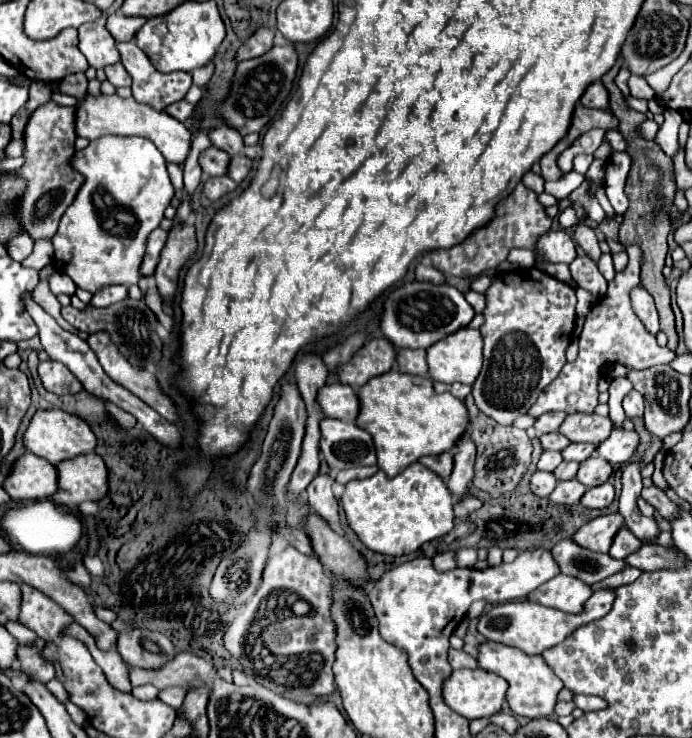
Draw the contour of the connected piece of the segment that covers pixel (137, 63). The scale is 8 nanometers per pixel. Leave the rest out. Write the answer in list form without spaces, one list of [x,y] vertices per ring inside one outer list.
[[[122,42],[118,44],[118,50],[122,64],[132,78],[132,96],[140,104],[148,104],[154,110],[164,110],[168,104],[182,100],[192,86],[192,76],[188,72],[156,72],[136,42]]]

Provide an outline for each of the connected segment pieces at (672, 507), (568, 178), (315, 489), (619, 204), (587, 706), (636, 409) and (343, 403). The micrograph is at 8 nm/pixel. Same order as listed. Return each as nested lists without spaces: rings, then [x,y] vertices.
[[[650,486],[650,488],[642,488],[642,498],[648,502],[648,504],[652,504],[664,518],[670,518],[670,516],[674,516],[674,512],[676,512],[676,504],[664,494],[664,490],[660,490],[658,486]]]
[[[572,170],[572,172],[568,172],[562,180],[546,182],[546,192],[552,194],[552,196],[556,196],[558,200],[562,200],[562,198],[570,196],[582,182],[584,182],[584,176],[582,176],[582,174],[576,174],[576,172]]]
[[[318,474],[312,484],[306,490],[308,496],[308,504],[310,508],[322,518],[326,520],[334,530],[340,530],[340,516],[338,516],[338,500],[334,498],[332,492],[332,484],[334,480],[326,474]]]
[[[612,152],[612,156],[606,162],[604,190],[618,214],[624,214],[628,210],[628,196],[624,192],[624,182],[630,166],[632,166],[632,158],[628,152]]]
[[[574,694],[574,704],[576,704],[576,708],[580,708],[584,712],[606,708],[606,702],[602,698],[598,698],[598,696],[584,696],[584,694]]]
[[[632,390],[632,392],[626,394],[622,406],[624,406],[624,412],[626,412],[628,418],[636,418],[636,416],[642,416],[644,414],[644,398],[636,390]]]
[[[326,384],[318,392],[318,404],[328,418],[354,422],[360,412],[360,400],[348,384]]]

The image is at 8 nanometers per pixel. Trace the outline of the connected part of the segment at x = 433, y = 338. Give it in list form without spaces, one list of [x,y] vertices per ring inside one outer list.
[[[410,282],[394,292],[390,292],[384,314],[382,314],[382,334],[396,348],[430,348],[438,340],[450,336],[452,332],[466,328],[474,318],[472,306],[466,302],[464,294],[450,284],[434,286],[428,282]]]

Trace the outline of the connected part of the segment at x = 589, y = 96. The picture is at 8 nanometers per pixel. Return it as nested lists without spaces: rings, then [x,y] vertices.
[[[600,80],[590,84],[586,92],[580,98],[580,104],[586,108],[598,108],[598,110],[608,110],[608,92]]]

